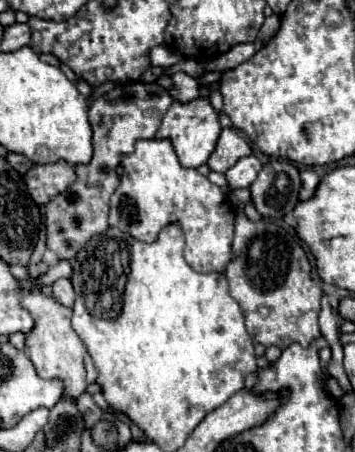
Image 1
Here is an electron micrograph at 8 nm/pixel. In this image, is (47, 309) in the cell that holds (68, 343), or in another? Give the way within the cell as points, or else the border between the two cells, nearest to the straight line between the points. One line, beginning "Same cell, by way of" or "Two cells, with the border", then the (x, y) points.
Same cell, by way of (52, 328)

